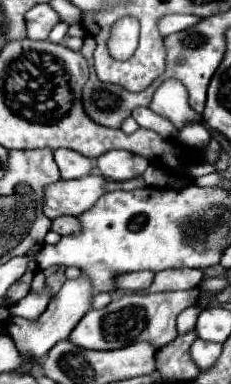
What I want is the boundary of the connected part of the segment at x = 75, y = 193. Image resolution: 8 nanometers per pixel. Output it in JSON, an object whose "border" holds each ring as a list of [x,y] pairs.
{"border":[[[86,175],[82,179],[74,181],[56,181],[44,189],[44,215],[54,219],[60,215],[74,215],[84,213],[102,197],[106,191],[118,191],[118,189],[138,189],[144,187],[144,179],[132,179],[132,181],[106,181],[102,175]]]}

